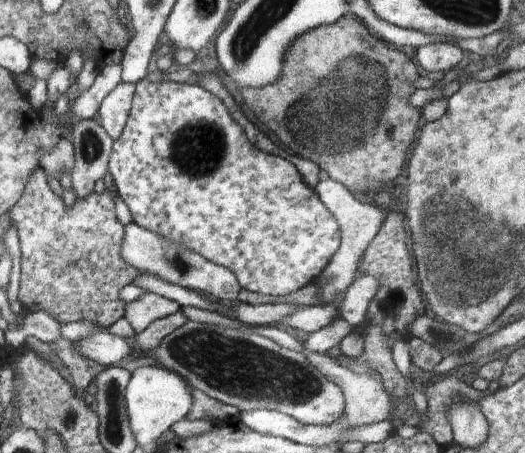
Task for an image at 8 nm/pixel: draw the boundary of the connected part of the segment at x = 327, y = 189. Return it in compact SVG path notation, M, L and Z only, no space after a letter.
M330 178L318 182L315 187L320 201L328 208L328 211L338 222L341 231L341 244L337 254L330 260L327 268L323 271L325 274L318 278L318 286L321 294L320 298L324 303L331 304L334 297L344 296L344 292L356 282L355 272L359 272L359 264L370 242L380 231L384 220L387 218L387 212L378 204L372 203L370 199L356 200L354 196L342 185Z

